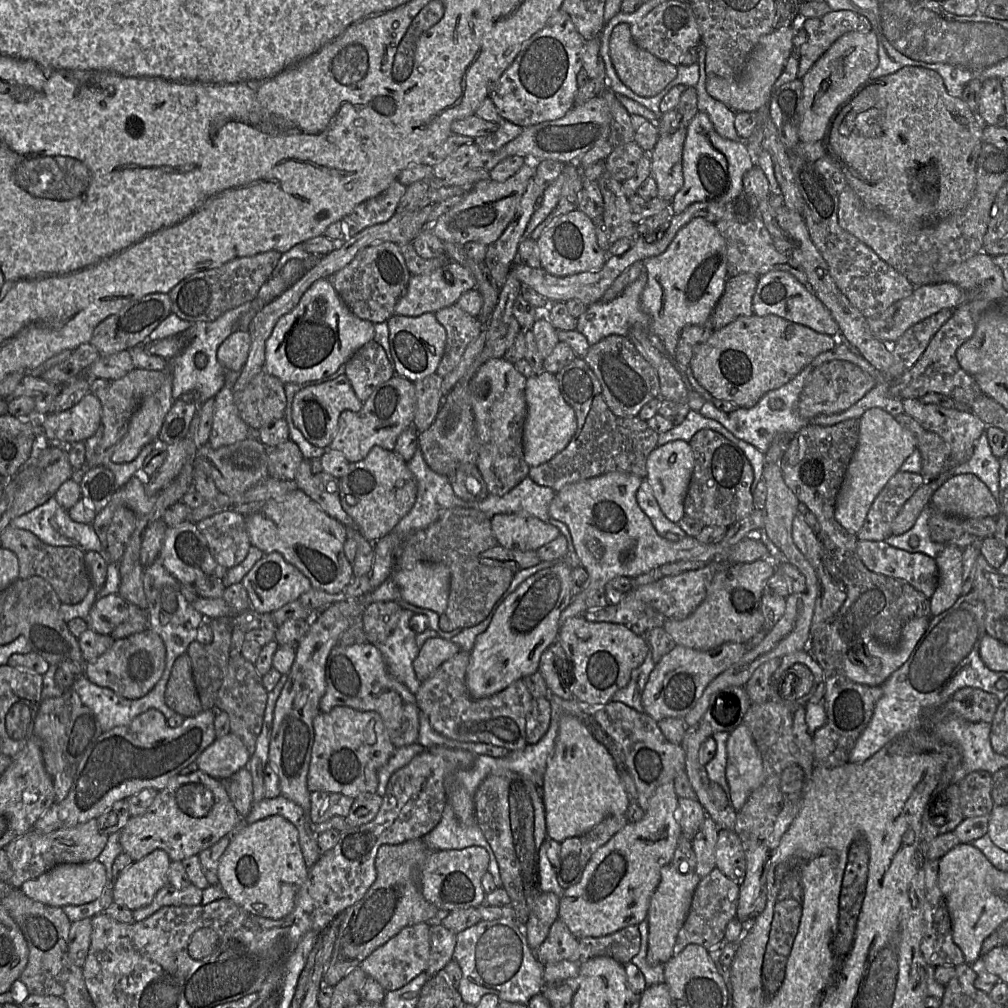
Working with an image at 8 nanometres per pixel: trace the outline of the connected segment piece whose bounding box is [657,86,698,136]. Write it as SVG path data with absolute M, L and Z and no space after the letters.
M696 86L687 87L681 94L677 105L660 115L657 122L659 136L671 135L679 128L687 129L689 122L697 112Z

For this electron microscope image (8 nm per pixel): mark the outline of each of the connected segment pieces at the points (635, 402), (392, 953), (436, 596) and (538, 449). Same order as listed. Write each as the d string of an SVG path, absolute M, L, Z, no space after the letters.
M609 335L591 345L583 359L599 380L605 402L616 416L638 416L646 403L660 397L656 370L641 356L628 337Z
M421 922L403 928L374 950L360 966L366 975L376 980L386 992L405 986L428 967L431 951L430 926L431 923Z
M418 562L409 569L395 569L390 579L406 602L441 615L448 604L451 572L441 563Z
M546 371L526 379L527 415L523 429L523 454L529 467L549 461L574 437L577 421L573 408L564 400L554 374Z

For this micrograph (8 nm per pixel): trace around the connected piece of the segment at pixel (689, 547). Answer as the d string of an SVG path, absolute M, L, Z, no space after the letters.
M615 471L570 483L558 491L549 504L549 517L563 522L570 531L574 545L574 557L588 573L586 585L575 593L571 603L560 616L560 625L568 618L580 616L587 610L586 600L599 590L604 590L609 580L626 576L636 578L649 574L662 565L680 560L700 562L723 561L729 563L749 563L759 559L769 559L767 547L756 537L745 537L733 546L721 543L700 543L695 537L685 536L678 541L670 541L659 535L649 517L639 507L636 493L644 478L637 475Z

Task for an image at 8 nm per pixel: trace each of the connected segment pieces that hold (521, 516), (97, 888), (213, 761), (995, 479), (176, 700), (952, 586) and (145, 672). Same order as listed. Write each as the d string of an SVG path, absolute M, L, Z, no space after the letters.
M528 513L495 514L491 529L499 545L522 551L536 551L561 534L557 527Z
M98 860L84 863L64 863L42 875L25 881L21 891L28 897L50 906L81 905L96 900L109 883L105 866Z
M229 732L217 738L197 758L198 770L219 780L227 780L247 767L251 754L237 735Z
M986 429L980 435L970 458L957 466L945 468L931 483L934 493L951 476L970 473L977 476L990 490L995 500L999 499L999 459L996 458L989 446Z
M185 653L177 657L166 685L165 702L169 708L187 717L203 711L192 672L192 661Z
M946 544L935 558L938 567L938 583L929 598L931 616L937 616L954 605L961 596L963 574L963 549Z
M150 628L114 641L100 657L85 663L84 674L90 682L112 689L127 699L145 696L161 678L166 664L166 648L161 637Z

